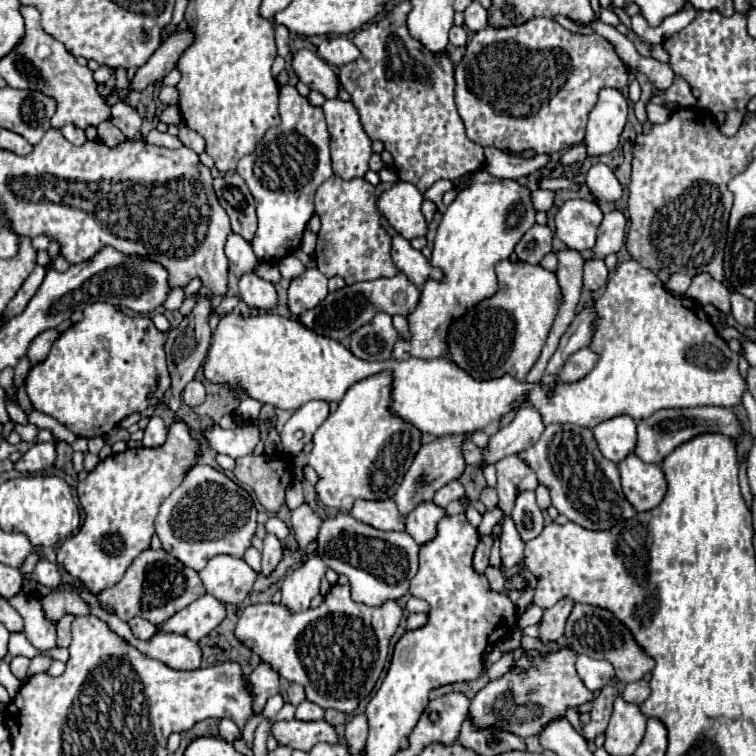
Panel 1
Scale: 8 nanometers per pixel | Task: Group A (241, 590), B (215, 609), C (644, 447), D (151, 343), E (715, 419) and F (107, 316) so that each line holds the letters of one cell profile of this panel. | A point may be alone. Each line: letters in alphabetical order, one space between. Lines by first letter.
A
B
C E
D F

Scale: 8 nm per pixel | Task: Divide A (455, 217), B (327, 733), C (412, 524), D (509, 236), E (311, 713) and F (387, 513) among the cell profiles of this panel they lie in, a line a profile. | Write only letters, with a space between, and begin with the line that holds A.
A D
B
C
E
F

